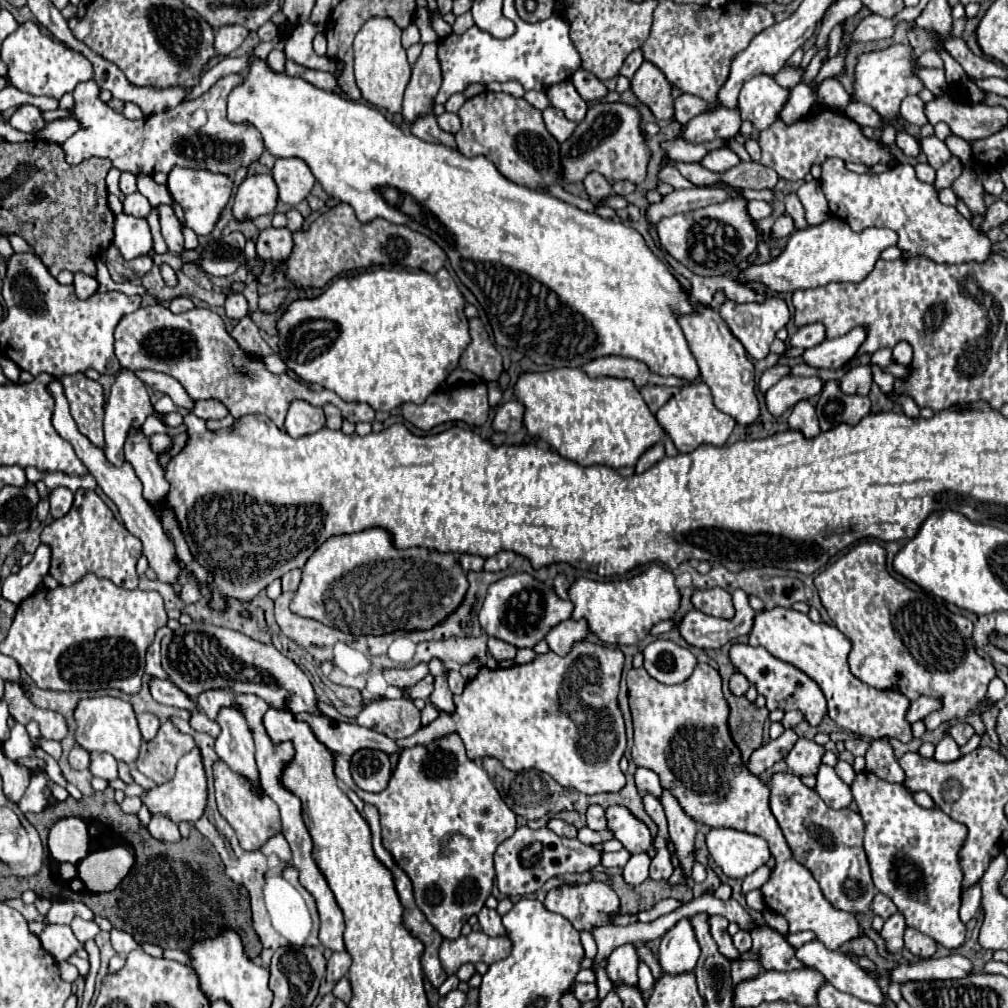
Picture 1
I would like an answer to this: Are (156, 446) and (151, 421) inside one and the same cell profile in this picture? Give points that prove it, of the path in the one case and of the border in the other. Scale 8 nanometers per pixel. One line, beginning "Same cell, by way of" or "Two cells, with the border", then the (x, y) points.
Two cells, with the border (148, 437), (156, 433), (167, 434), (171, 437)

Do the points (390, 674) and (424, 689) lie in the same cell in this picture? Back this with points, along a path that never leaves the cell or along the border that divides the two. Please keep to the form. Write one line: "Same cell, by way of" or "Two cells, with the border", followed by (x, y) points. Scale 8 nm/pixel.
Two cells, with the border (406, 690), (410, 689), (411, 687), (414, 687), (416, 684), (419, 684), (419, 681), (422, 681), (430, 672)

